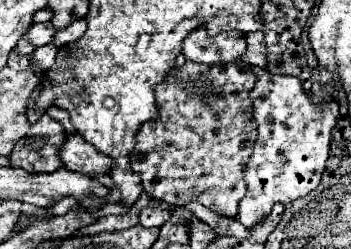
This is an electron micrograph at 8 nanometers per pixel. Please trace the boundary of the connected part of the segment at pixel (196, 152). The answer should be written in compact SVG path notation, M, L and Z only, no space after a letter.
M261 30L247 34L247 50L237 62L197 64L187 60L183 66L173 66L167 78L155 86L159 116L141 126L130 158L131 169L141 174L143 188L153 198L173 206L199 202L217 214L237 216L239 202L247 192L243 170L257 138L249 98L257 80L253 66L267 68Z

